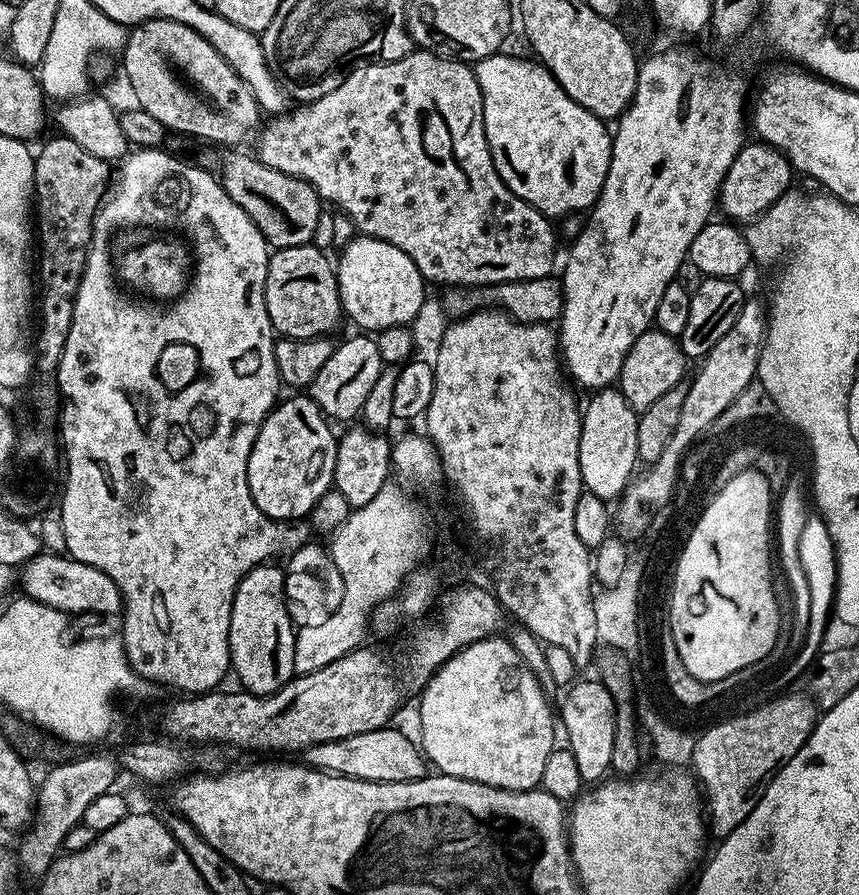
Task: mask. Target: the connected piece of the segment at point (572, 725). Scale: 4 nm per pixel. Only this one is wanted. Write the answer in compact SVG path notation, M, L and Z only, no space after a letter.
M577 679L567 689L564 705L558 708L558 720L562 732L568 735L566 747L578 762L578 771L584 782L600 782L609 775L612 763L610 754L614 751L614 726L616 725L616 699L606 690L599 679Z

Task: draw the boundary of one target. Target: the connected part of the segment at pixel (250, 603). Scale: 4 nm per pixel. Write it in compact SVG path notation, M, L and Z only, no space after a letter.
M265 562L259 564L254 570L250 570L238 582L238 590L234 594L234 602L230 610L230 668L240 679L239 687L245 692L253 692L255 696L269 696L278 690L282 690L288 682L297 675L294 666L294 654L296 653L296 634L290 614L284 599L283 567L275 568L275 563Z

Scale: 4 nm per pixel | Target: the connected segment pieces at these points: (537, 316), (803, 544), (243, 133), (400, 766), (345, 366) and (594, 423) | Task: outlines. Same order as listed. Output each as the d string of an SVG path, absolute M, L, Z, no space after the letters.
M543 276L533 280L515 280L501 284L482 284L479 286L452 286L442 296L444 309L452 318L468 315L473 310L491 306L508 313L519 324L547 324L559 321L560 311L564 309L564 290L559 279Z
M813 514L813 516L809 515L805 519L798 542L798 554L801 559L802 570L806 573L807 586L810 588L810 614L808 615L808 626L804 632L806 638L801 652L795 656L792 666L786 669L776 680L780 690L787 689L784 687L788 683L794 681L800 673L807 667L809 669L815 663L815 658L819 655L822 648L820 644L824 638L826 620L828 616L830 618L835 599L836 582L838 579L835 544L832 541L832 535L829 534L828 527L824 524L822 516Z
M147 20L145 24L135 25L127 33L123 56L124 72L128 75L128 84L140 103L139 107L173 133L189 132L192 136L201 136L216 144L230 144L226 146L244 146L242 144L251 136L253 139L257 135L262 124L262 109L257 106L247 82L238 78L226 58L222 58L222 54L218 54L218 50L214 50L202 34L190 30L190 26L169 20Z
M395 726L376 729L370 733L354 734L340 741L322 742L302 752L308 767L319 772L333 772L335 776L349 776L379 784L420 780L426 774L426 757L417 741Z
M356 334L345 344L337 343L330 354L330 362L322 366L318 378L306 390L315 404L320 405L324 415L329 421L352 420L360 415L362 406L366 402L366 394L370 394L374 382L378 382L382 369L385 367L382 358L378 354L378 346L375 339L368 334Z
M619 387L599 389L593 396L580 422L580 473L587 491L612 502L624 492L638 468L638 412L626 402Z

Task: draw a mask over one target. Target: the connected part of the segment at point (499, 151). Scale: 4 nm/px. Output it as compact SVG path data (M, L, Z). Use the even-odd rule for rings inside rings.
M497 54L475 61L474 71L482 90L486 142L502 182L518 198L534 206L549 218L568 216L571 212L591 209L606 182L612 157L613 133L586 106L578 106L566 90L535 59L519 60L516 56Z

